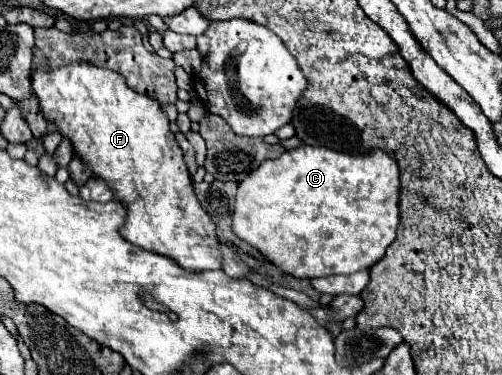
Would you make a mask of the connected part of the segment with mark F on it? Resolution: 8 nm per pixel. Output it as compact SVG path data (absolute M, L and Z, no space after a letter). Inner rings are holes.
M72 63L60 69L40 69L32 77L32 91L38 97L44 119L56 125L58 133L72 143L74 155L90 167L92 177L102 179L114 191L114 199L124 205L128 215L120 227L120 235L128 243L166 255L186 271L222 269L216 225L210 221L210 215L200 207L194 195L182 149L176 145L174 133L168 127L170 121L156 101L128 89L128 85L124 85L124 77L118 73L88 63Z

